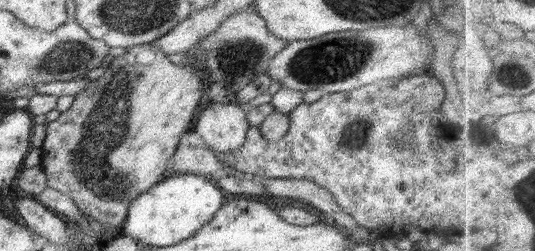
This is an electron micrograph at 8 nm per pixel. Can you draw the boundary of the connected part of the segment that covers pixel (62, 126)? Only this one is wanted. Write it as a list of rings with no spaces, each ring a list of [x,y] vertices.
[[[150,42],[128,48],[128,52],[124,56],[109,58],[105,63],[107,72],[104,76],[91,81],[87,89],[75,95],[72,105],[66,111],[61,112],[58,119],[46,123],[46,135],[40,148],[41,167],[46,174],[47,187],[52,187],[52,189],[68,195],[85,217],[92,217],[92,219],[95,219],[101,225],[111,227],[116,232],[120,232],[120,227],[122,227],[125,221],[130,202],[141,193],[148,191],[154,184],[166,178],[170,170],[171,157],[180,144],[180,137],[184,131],[190,130],[190,126],[193,125],[191,121],[194,121],[194,111],[198,109],[199,103],[203,101],[208,91],[206,89],[206,82],[202,81],[202,77],[200,77],[200,73],[202,73],[200,66],[196,65],[196,63],[185,65],[182,63],[174,64],[166,56],[167,54],[154,42]]]

